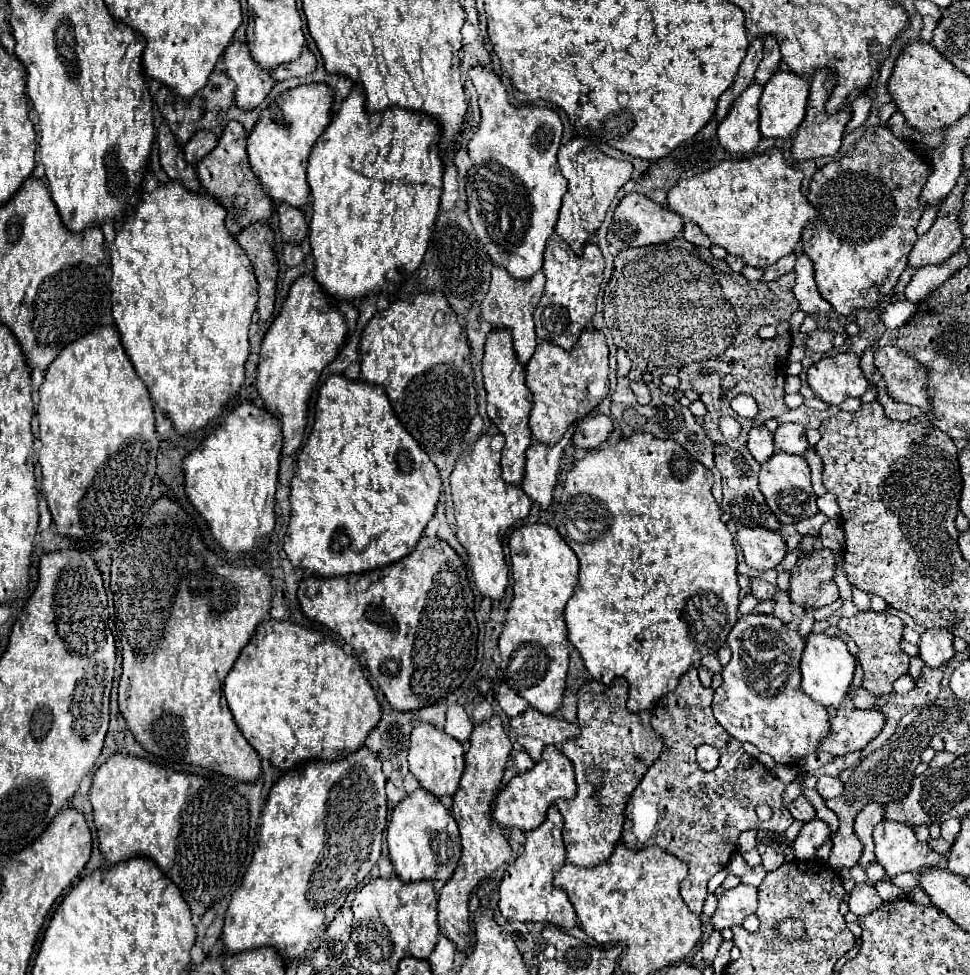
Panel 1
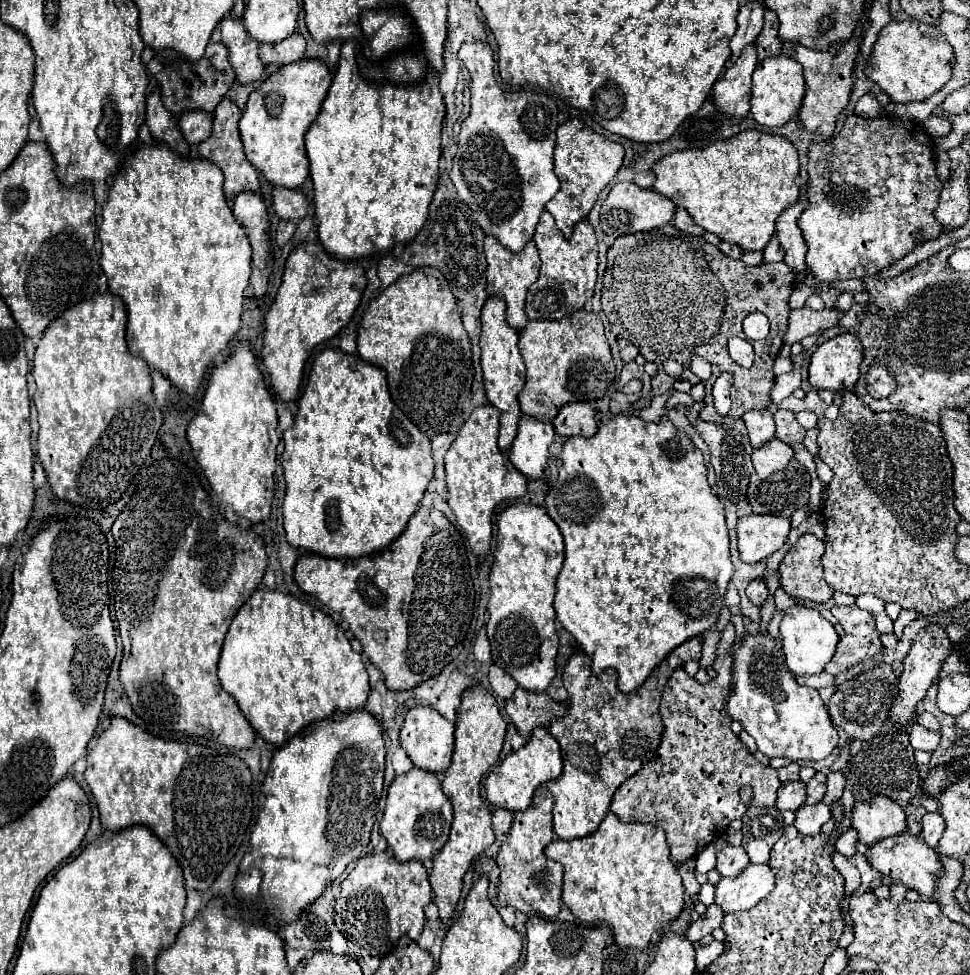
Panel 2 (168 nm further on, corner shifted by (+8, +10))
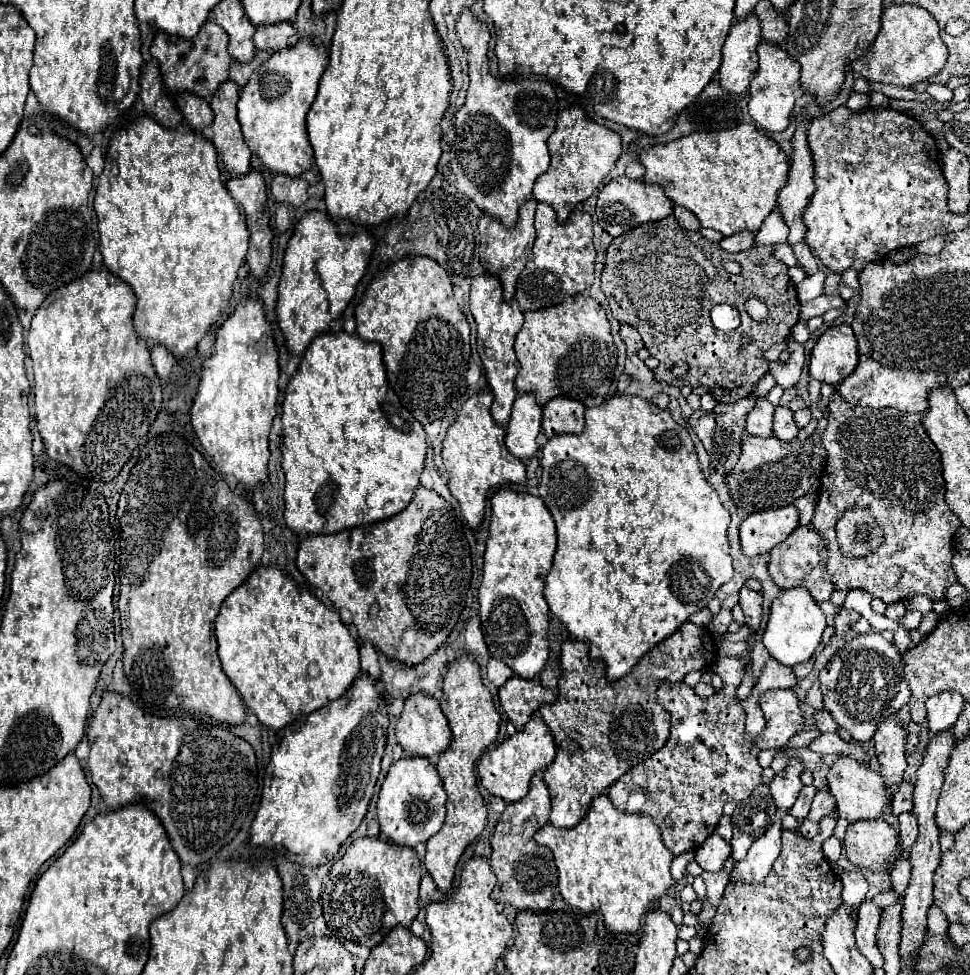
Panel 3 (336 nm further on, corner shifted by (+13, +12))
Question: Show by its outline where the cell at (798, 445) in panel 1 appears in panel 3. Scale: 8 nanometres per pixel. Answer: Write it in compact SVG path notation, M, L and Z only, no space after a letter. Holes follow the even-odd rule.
M777 407L775 409L775 437L783 439L783 441L793 441L799 433L795 419L793 419L793 411L789 407Z

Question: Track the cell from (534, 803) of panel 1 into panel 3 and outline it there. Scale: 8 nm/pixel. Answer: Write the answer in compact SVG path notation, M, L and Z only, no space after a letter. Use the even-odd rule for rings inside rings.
M533 715L529 719L529 723L525 725L523 731L517 731L513 733L509 739L505 739L503 743L487 749L481 759L479 759L479 765L477 765L477 771L479 771L479 779L481 779L481 785L491 793L491 795L497 795L501 799L505 799L507 803L513 803L513 801L519 801L525 797L525 793L529 791L529 781L531 777L545 769L547 765L553 763L553 757L555 757L555 741L553 741L553 735L549 731L549 727L543 723L543 719L539 715Z

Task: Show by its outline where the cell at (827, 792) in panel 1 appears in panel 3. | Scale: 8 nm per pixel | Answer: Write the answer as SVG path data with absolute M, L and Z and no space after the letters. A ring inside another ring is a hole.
M813 785L803 787L801 793L799 793L799 797L797 797L797 801L795 801L795 805L789 809L789 813L791 813L799 823L807 817L807 813L809 813L809 805L811 805L815 793L817 793L817 789L815 789Z

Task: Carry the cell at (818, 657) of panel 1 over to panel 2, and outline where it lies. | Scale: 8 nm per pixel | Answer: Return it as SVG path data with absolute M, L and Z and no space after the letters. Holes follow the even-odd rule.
M794 605L788 609L780 623L782 633L782 649L786 655L786 665L794 675L818 675L824 671L824 667L832 661L832 655L838 647L838 633L830 621L826 621L818 611L804 609Z

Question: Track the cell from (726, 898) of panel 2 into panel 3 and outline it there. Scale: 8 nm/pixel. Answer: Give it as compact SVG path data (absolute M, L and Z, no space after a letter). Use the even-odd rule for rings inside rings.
M775 821L767 829L767 833L761 835L751 845L745 859L741 859L735 865L731 873L731 881L737 881L737 879L743 879L747 883L763 881L763 877L767 877L767 873L771 871L771 863L775 863L775 859L781 853L781 831L783 831L781 821Z

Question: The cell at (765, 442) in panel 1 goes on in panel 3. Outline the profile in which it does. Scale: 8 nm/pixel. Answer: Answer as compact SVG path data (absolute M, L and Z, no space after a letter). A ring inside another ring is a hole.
M765 397L757 399L753 411L747 415L747 431L763 439L773 435L773 411L775 407Z

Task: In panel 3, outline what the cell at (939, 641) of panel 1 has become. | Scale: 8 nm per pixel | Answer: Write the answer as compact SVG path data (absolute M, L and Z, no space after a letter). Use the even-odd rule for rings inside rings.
M897 715L881 723L873 737L879 761L879 775L883 777L883 783L889 793L899 787L899 783L903 781L903 771L907 767L905 761L907 729L903 729L895 719Z

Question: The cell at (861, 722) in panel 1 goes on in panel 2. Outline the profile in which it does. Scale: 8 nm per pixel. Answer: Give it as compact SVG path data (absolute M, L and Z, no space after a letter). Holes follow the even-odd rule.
M880 663L876 669L840 683L836 687L836 693L830 697L826 705L832 723L840 727L850 739L860 739L860 741L872 739L874 735L880 733L882 723L890 715L892 703L896 699L896 683L898 683L898 675L894 667L888 663Z

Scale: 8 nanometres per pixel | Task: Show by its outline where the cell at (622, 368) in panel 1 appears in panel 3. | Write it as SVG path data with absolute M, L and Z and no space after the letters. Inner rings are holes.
M621 325L619 329L625 345L627 345L627 355L635 355L639 349L643 349L643 339L639 335L639 331L631 325Z

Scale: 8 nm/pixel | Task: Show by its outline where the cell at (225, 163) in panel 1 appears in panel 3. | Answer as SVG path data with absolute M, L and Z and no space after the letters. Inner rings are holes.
M225 81L223 85L219 85L219 89L215 91L213 99L211 99L211 109L215 113L215 119L211 125L207 125L203 129L203 135L215 145L217 149L217 157L219 157L219 169L221 173L225 173L227 177L239 177L249 173L251 165L251 151L243 139L241 133L241 125L237 121L237 97L239 97L239 85L235 81Z

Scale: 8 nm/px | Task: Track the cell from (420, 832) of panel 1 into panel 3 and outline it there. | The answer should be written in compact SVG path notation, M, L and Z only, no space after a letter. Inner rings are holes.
M403 757L389 767L377 799L377 819L381 833L401 847L415 847L433 837L445 821L447 793L437 769L423 757Z

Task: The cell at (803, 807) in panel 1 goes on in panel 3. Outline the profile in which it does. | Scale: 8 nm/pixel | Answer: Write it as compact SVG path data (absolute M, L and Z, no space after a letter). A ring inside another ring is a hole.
M791 755L787 767L783 771L775 773L769 789L771 789L771 795L775 799L777 809L789 811L789 807L797 801L797 795L803 787L803 783L801 783L801 773L803 771L805 771L805 765L801 763L801 759Z

